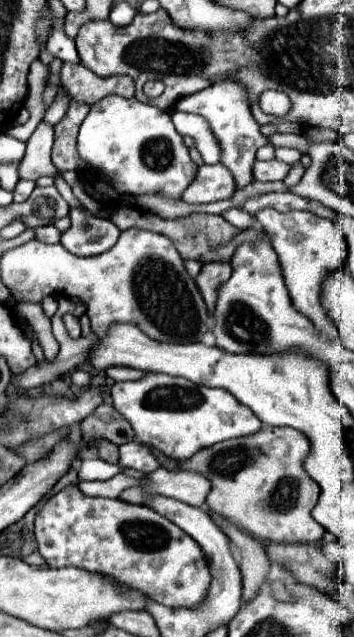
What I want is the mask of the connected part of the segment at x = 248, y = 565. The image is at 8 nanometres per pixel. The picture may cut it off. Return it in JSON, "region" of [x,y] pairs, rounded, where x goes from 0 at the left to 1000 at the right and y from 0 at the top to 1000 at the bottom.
{"region":[[[593,805],[605,815],[627,818],[627,824],[638,827],[638,840],[650,843],[655,852],[672,856],[678,862],[678,896],[684,896],[684,912],[689,912],[689,925],[684,925],[684,950],[695,950],[695,943],[712,943],[734,922],[751,912],[757,893],[763,893],[763,881],[757,871],[740,859],[734,849],[723,849],[718,843],[706,843],[689,834],[672,834],[661,827],[650,827],[650,821],[605,805]]]}

